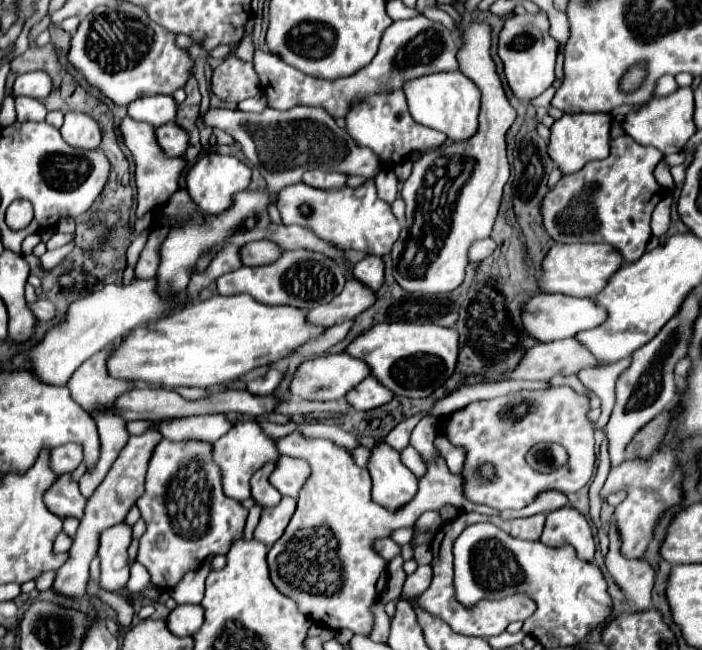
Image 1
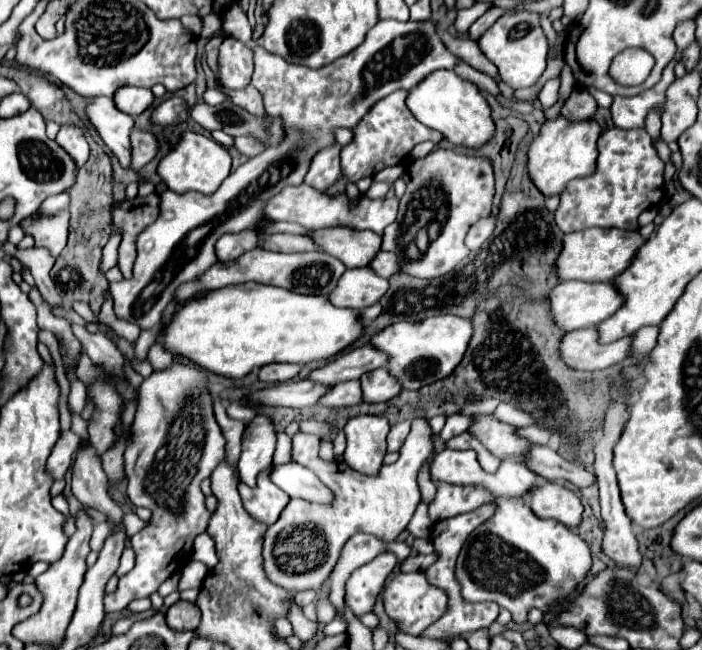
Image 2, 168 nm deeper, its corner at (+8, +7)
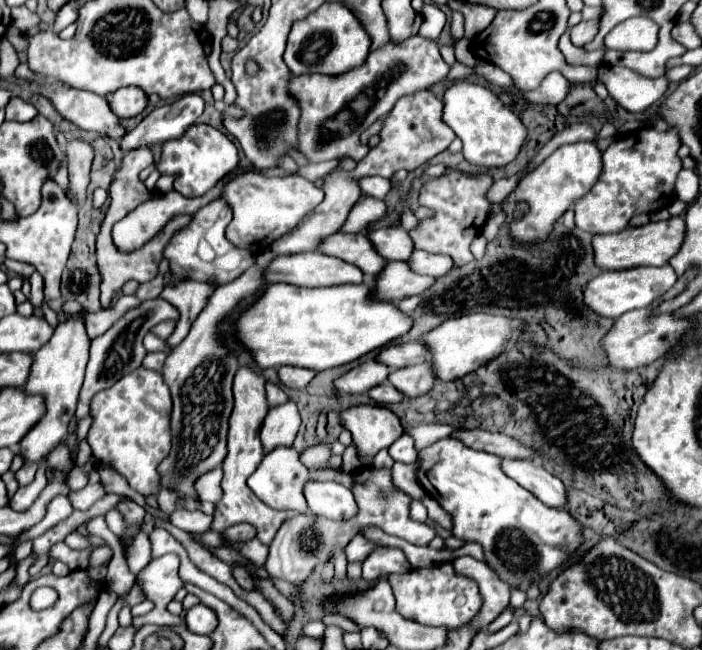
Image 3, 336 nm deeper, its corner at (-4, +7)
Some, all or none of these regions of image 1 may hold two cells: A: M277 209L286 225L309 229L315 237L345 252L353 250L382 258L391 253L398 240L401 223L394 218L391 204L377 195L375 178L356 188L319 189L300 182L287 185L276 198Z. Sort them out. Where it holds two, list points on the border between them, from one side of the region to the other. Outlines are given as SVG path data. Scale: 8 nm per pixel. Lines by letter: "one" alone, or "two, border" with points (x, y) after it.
A: one

